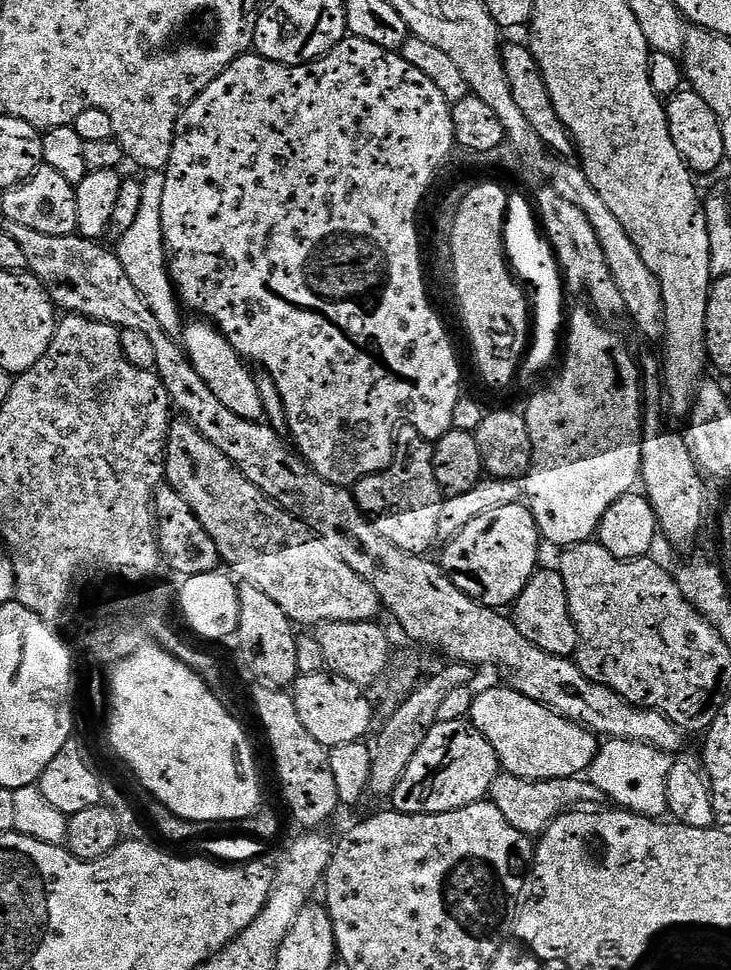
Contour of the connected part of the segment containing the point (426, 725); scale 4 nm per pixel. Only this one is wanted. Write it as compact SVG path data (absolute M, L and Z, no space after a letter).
M459 662L445 663L441 672L436 672L428 681L417 683L410 692L403 697L404 701L388 716L388 721L380 728L380 737L374 743L372 754L372 769L370 770L370 782L368 792L371 795L391 797L392 791L398 786L402 774L406 774L406 766L418 754L422 742L426 742L426 734L438 723L438 706L446 694L458 690L462 686L471 685L473 665Z

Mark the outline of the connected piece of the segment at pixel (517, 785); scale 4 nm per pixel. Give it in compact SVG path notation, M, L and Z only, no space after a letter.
M501 774L492 784L490 802L502 810L502 818L514 826L514 830L522 830L522 834L533 838L539 837L552 825L556 817L577 806L600 806L606 797L592 781L580 776L558 778L557 780L523 780L517 776Z

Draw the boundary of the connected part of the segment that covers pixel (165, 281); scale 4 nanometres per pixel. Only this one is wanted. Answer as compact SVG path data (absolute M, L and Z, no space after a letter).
M163 171L149 172L142 180L142 206L138 209L138 218L134 218L130 230L118 237L114 251L122 262L122 270L126 270L130 282L134 282L134 290L142 294L146 306L154 310L154 318L166 330L171 340L179 341L184 334L185 317L180 317L182 305L176 295L172 276L168 272L168 254L164 250L162 234L162 190L164 189Z

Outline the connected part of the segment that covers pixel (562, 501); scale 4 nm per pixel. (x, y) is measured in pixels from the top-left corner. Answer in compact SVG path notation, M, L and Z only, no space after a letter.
M587 307L576 308L572 312L572 317L566 320L566 336L568 332L568 349L563 349L564 365L560 368L560 373L545 386L541 392L536 392L532 396L532 401L528 404L528 409L523 413L526 422L530 426L530 438L532 442L532 465L528 471L528 475L522 484L522 492L526 497L528 508L534 514L536 519L536 529L540 531L541 537L545 541L548 540L552 544L557 544L560 550L567 550L574 544L589 543L599 533L600 523L606 514L606 510L610 510L610 506L614 506L614 502L618 502L618 498L622 498L627 492L633 491L637 487L640 480L640 441L642 439L642 368L638 363L638 356L628 349L628 344L616 332L611 332L608 328L603 328L596 319L598 319L595 311L589 310Z

